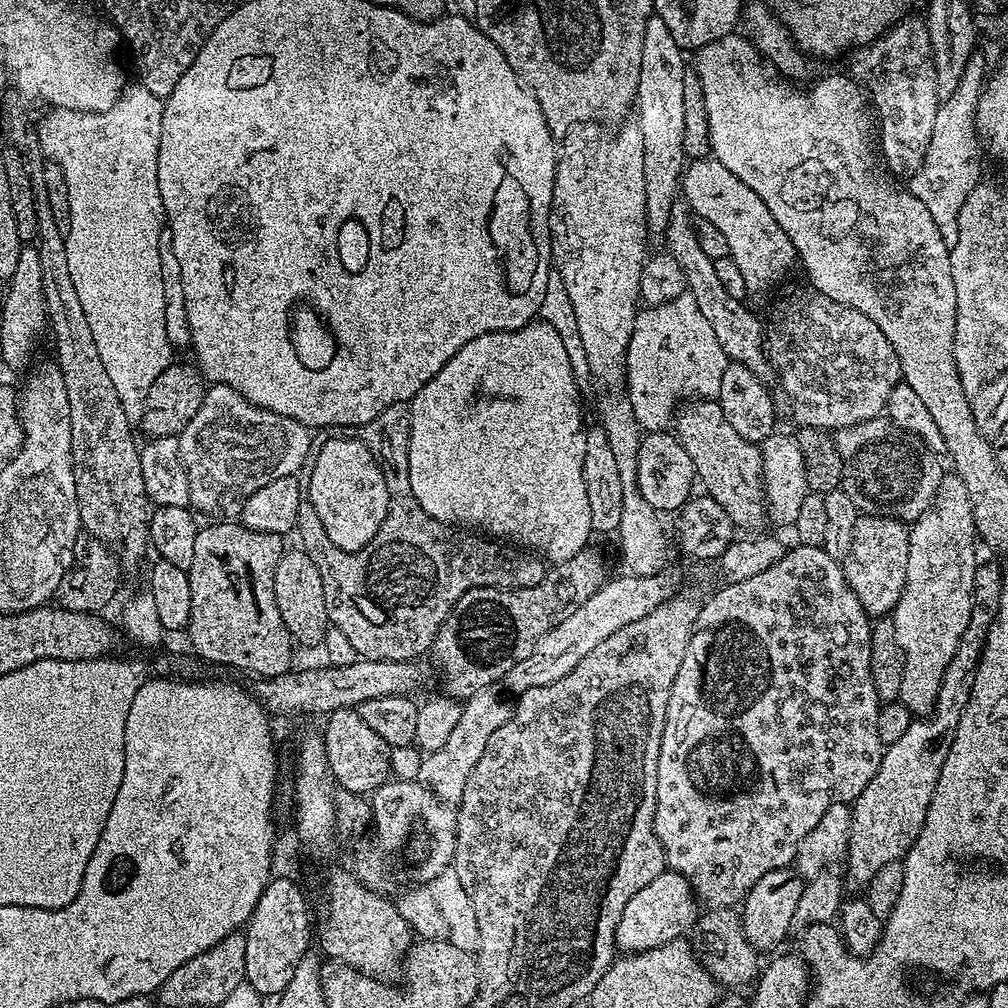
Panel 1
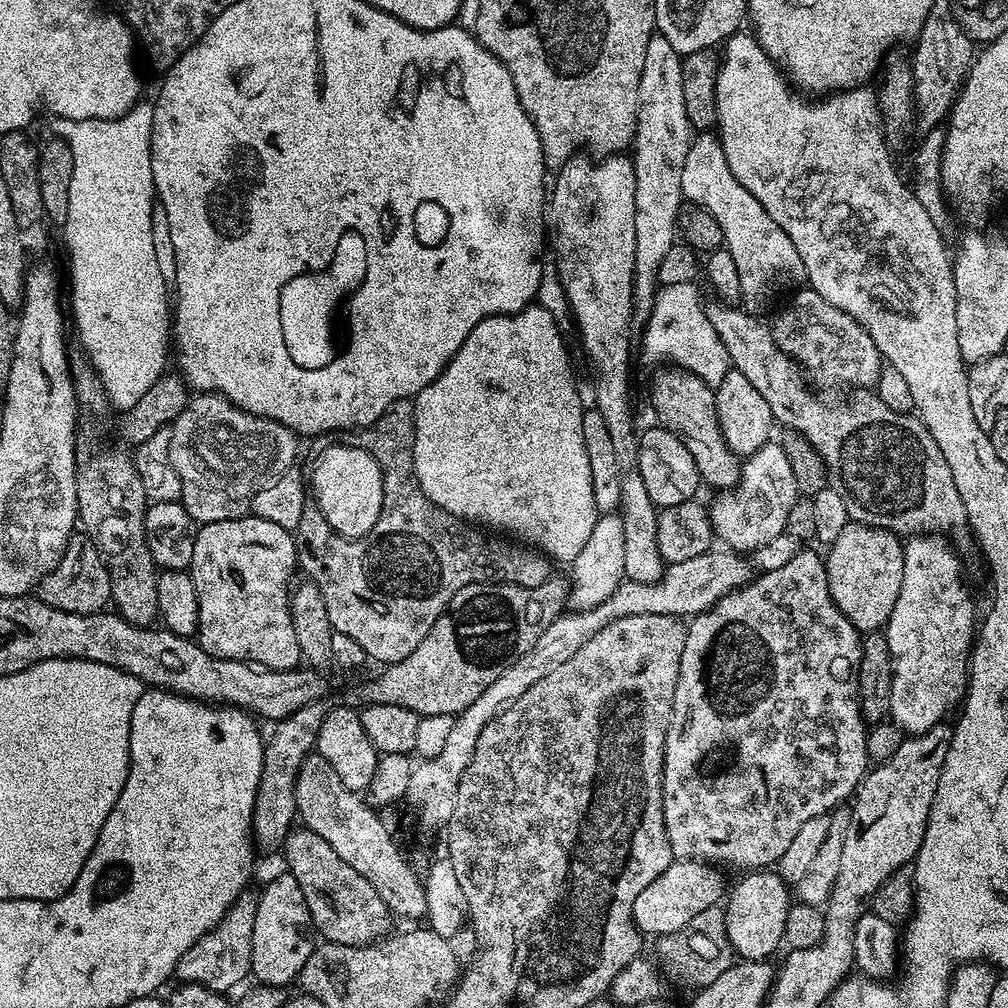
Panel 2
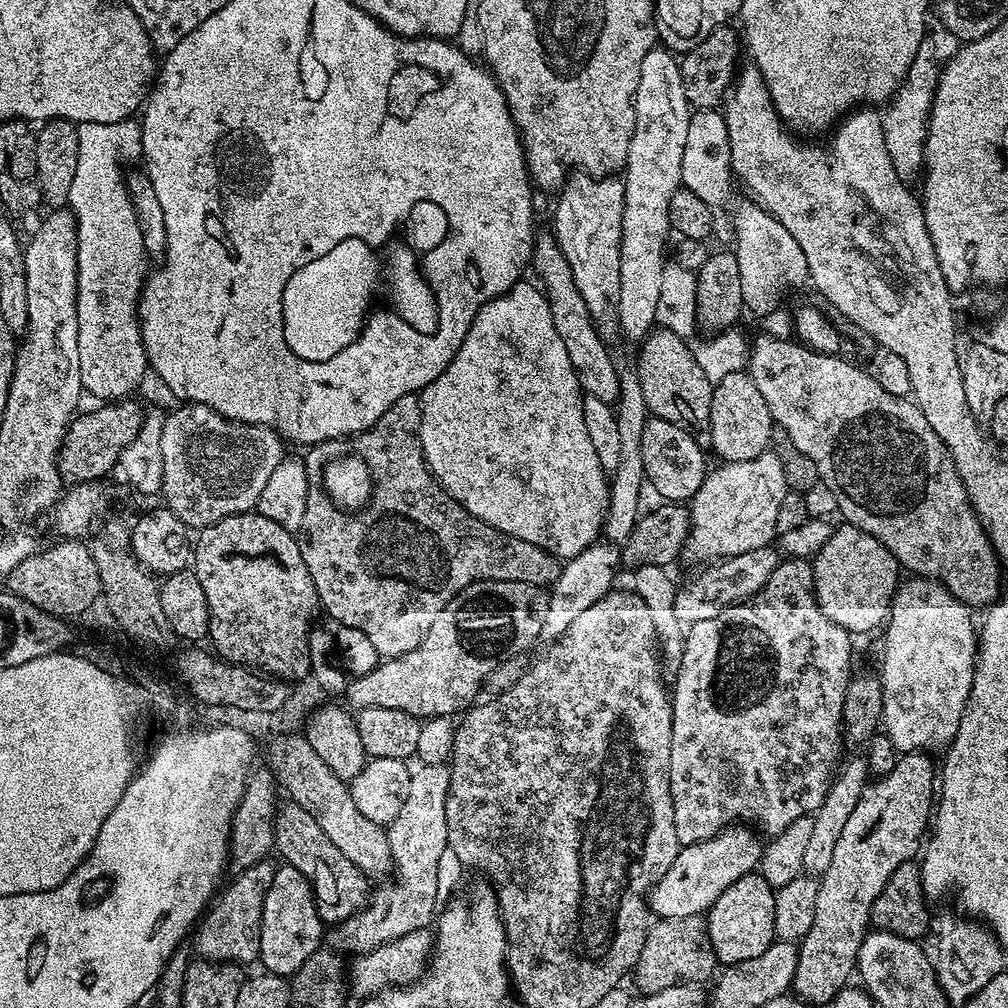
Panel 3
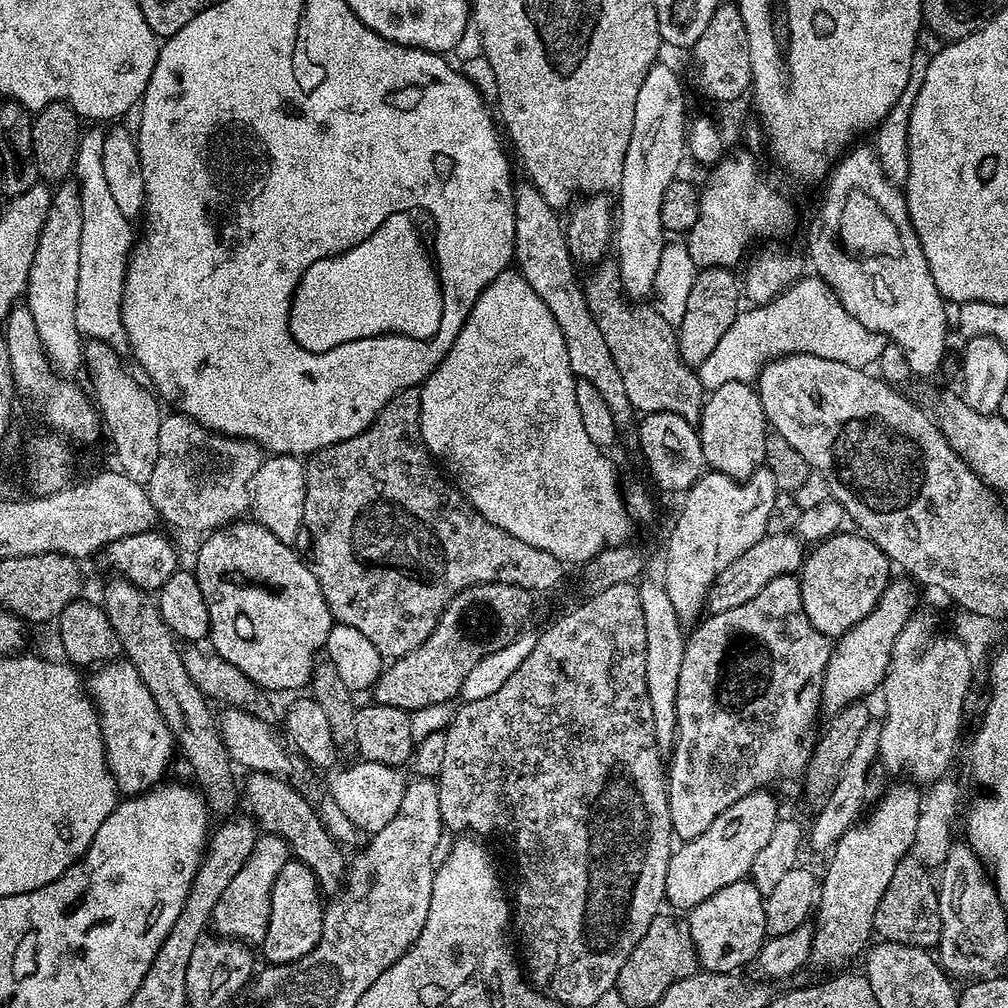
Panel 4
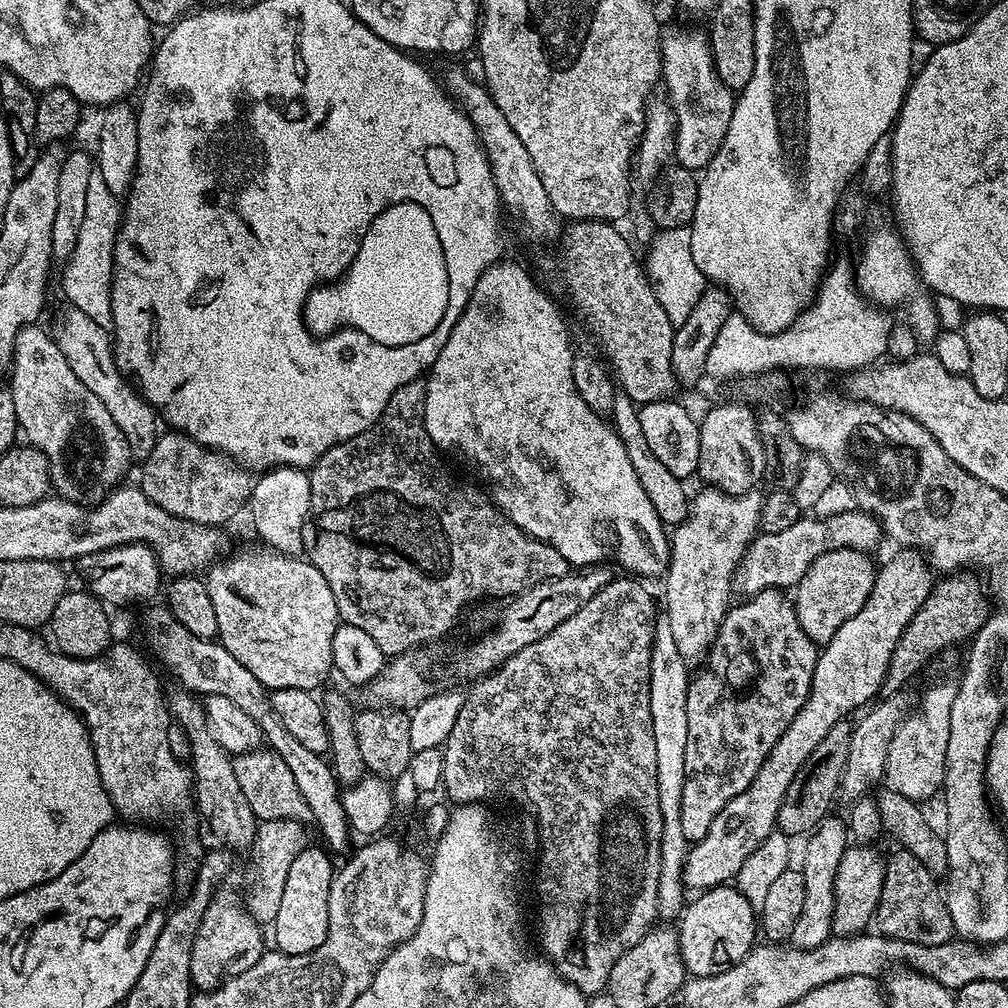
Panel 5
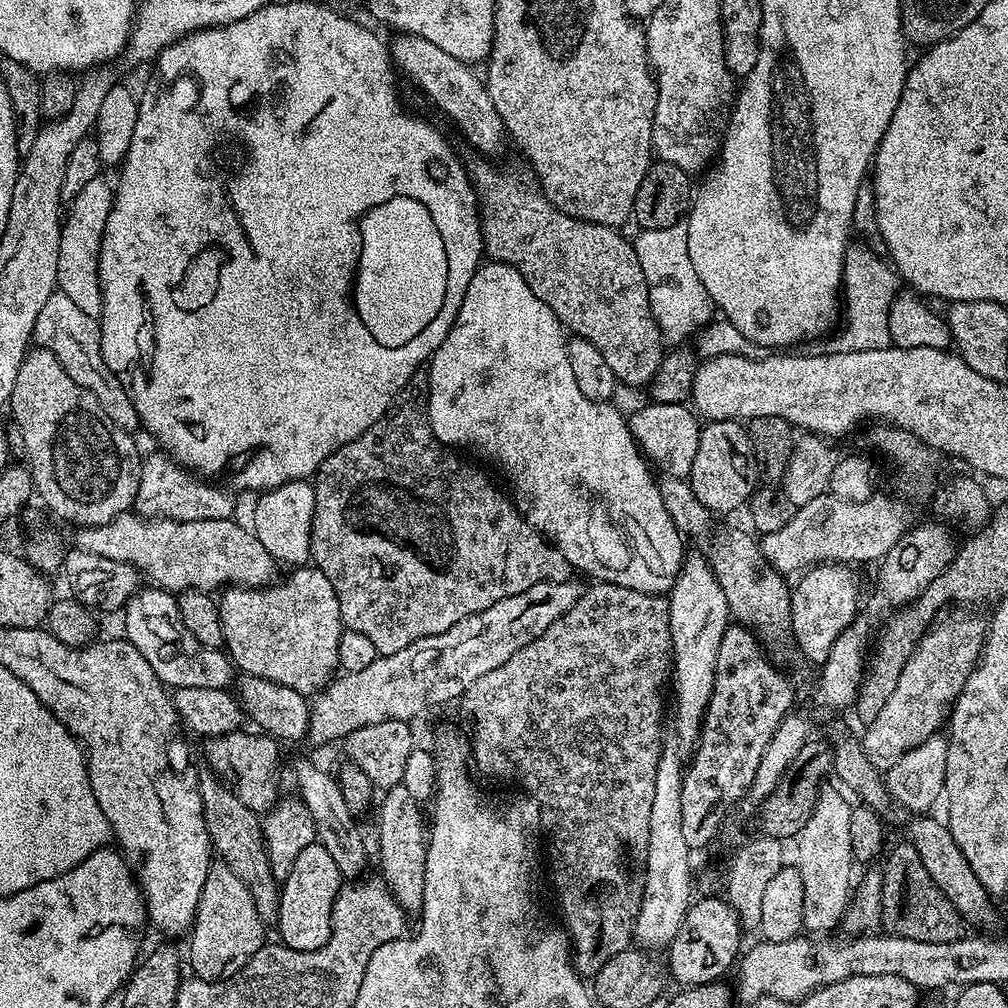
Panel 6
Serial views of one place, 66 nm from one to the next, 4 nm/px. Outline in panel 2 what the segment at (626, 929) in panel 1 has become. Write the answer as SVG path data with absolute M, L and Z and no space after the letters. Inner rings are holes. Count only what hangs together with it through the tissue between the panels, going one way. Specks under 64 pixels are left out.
M675 859L635 899L632 918L636 927L643 935L652 934L652 937L659 938L684 928L698 914L715 907L721 901L723 893L722 878L718 871L720 870L705 861Z

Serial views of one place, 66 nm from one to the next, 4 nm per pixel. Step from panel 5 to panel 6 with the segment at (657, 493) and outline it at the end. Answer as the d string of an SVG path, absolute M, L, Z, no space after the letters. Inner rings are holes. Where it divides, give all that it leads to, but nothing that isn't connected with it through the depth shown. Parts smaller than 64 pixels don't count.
M664 476L659 481L659 486L666 514L670 514L676 529L689 541L696 540L695 547L708 560L718 586L722 586L722 594L726 594L729 617L735 623L751 628L761 641L769 642L768 640L787 637L792 627L790 584L784 581L787 579L781 573L764 563L757 537L747 536L736 528L712 533L714 514L706 506L702 506L698 498L694 498L692 485L687 479Z

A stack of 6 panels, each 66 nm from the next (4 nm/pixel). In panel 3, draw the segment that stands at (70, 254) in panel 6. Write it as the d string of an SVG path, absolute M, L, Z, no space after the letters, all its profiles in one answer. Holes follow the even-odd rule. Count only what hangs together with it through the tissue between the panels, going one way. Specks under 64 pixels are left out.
M76 124L78 134L78 170L74 170L74 186L70 186L67 207L76 216L78 226L78 366L80 387L85 393L97 396L100 402L119 402L133 395L132 391L149 371L148 355L140 333L138 305L144 288L146 255L142 232L135 217L126 172L120 169L120 143L124 136L114 124Z

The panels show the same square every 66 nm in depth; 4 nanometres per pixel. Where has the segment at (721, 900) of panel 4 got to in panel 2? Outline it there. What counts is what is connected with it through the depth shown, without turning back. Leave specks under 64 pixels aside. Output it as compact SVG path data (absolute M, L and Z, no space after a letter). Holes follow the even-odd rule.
M748 870L743 873L744 876L732 888L732 893L727 893L724 909L724 925L728 941L732 947L733 953L737 957L745 960L763 960L767 961L768 956L776 952L776 947L784 944L785 920L788 917L788 910L794 903L793 893L790 891L790 885L781 878L779 871L776 870Z

